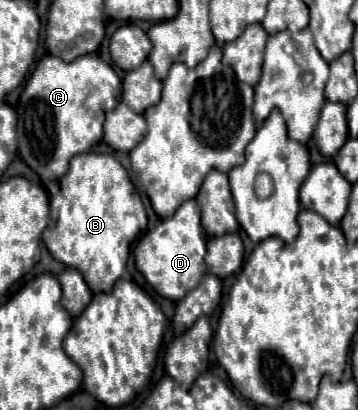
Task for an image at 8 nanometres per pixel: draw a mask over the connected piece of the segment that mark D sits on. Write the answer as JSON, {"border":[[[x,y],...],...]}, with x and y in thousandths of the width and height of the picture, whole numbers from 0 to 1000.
{"border":[[[545,485],[517,490],[478,534],[450,539],[427,563],[405,568],[377,602],[377,646],[411,690],[450,720],[478,734],[500,734],[517,715],[539,710],[550,690],[578,666],[573,651],[573,607],[578,573],[561,549],[561,515]]]}

